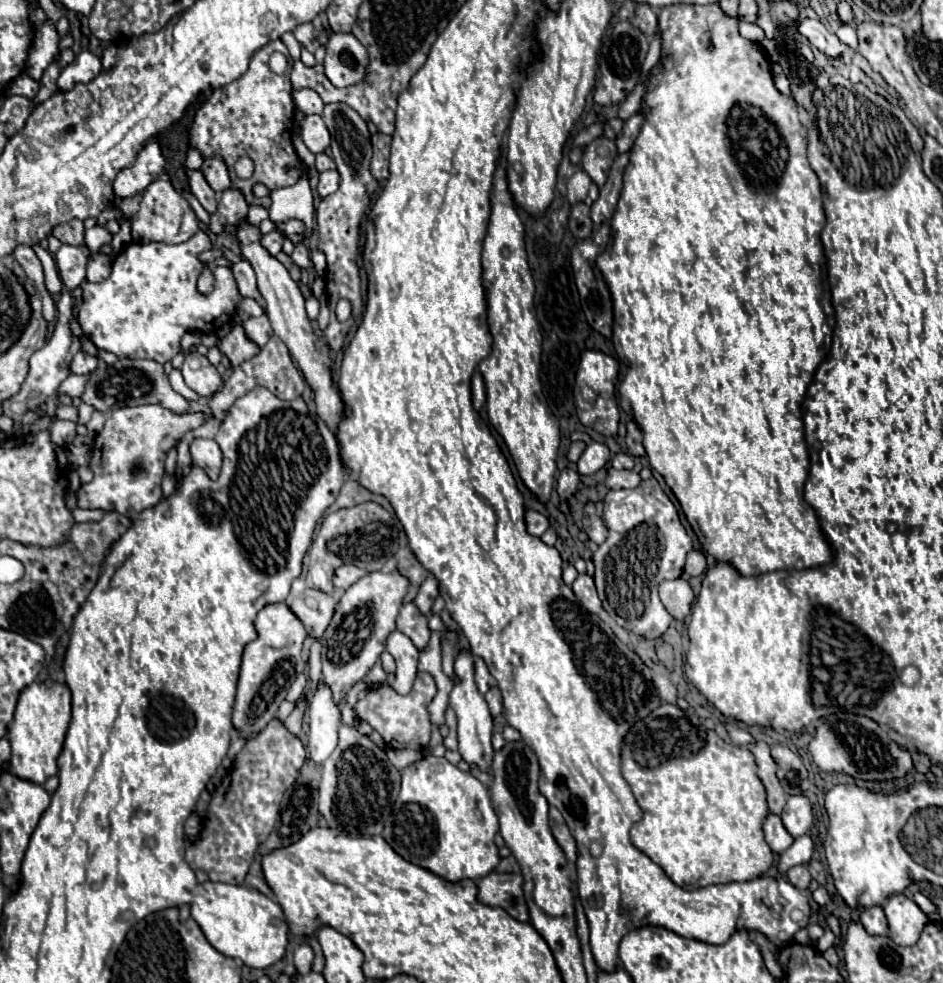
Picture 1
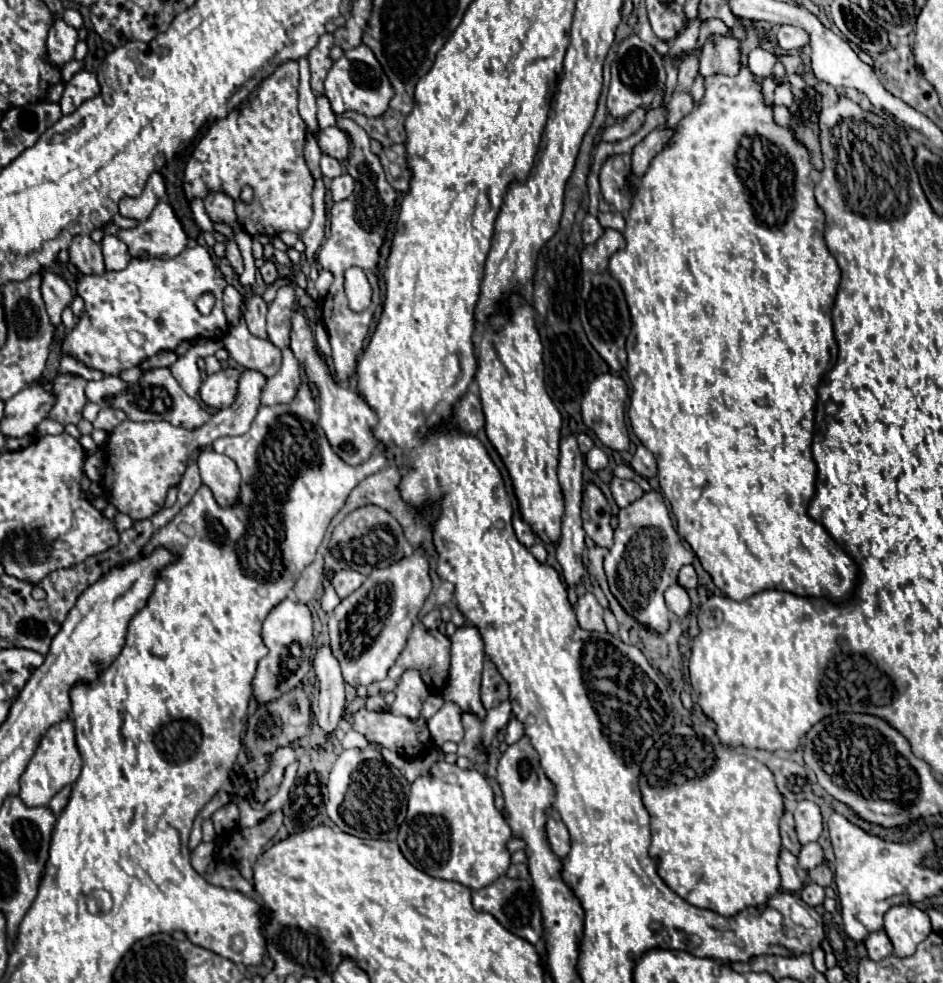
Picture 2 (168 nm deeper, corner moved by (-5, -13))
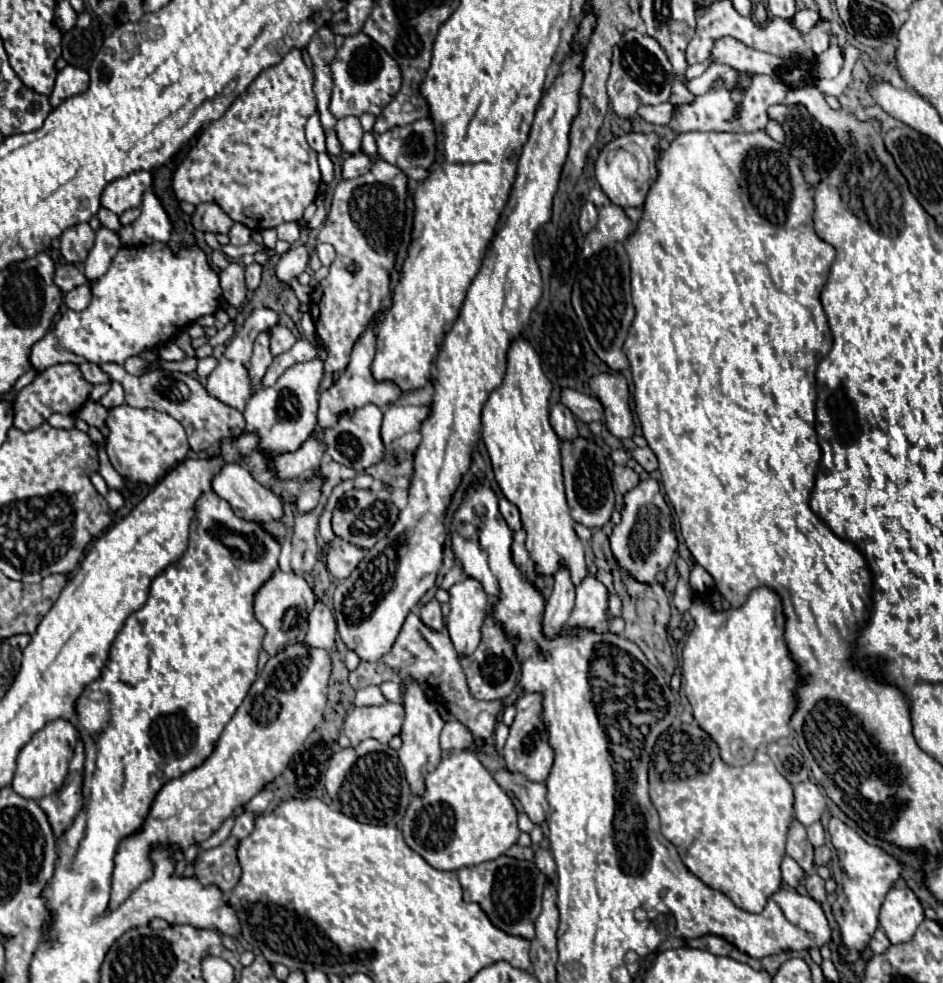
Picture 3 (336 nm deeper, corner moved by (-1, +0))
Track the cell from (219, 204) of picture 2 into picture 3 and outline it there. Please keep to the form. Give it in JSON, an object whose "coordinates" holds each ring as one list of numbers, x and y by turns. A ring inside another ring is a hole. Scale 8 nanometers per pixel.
{"coordinates":[[202,203,192,213,194,229,202,233,228,233,234,221,216,205,216,203]]}

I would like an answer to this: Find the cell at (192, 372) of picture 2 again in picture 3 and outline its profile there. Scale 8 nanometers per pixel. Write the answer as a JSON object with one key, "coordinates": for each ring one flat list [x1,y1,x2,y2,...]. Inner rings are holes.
{"coordinates":[[172,341,166,343,166,345,162,345,162,347,158,349,158,355,160,355,160,359,164,359,164,361,184,361,184,359,186,359,186,353,184,353,178,345,174,345]]}

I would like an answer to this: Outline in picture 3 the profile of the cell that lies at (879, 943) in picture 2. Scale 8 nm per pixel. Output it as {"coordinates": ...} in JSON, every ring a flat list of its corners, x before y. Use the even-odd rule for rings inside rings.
{"coordinates":[[878,927,876,933,874,933,874,937,872,937,872,941,870,941,870,949,874,953,884,953,888,947,890,947,890,941,888,941,886,933,882,931,882,927]]}

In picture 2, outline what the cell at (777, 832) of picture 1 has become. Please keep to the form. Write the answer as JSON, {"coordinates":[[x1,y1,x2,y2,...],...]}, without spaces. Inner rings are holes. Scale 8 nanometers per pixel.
{"coordinates":[[786,848,780,850,778,870,780,870,780,878,782,878,782,888,788,892,800,892,800,888,806,882,806,872,802,872,802,868,798,868,796,856]]}

